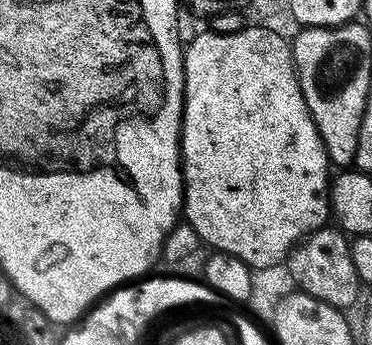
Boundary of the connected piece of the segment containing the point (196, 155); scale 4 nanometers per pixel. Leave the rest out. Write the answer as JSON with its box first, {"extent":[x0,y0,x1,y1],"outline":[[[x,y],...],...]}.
{"extent":[180,26,330,270],"outline":[[[247,26],[241,32],[204,32],[192,41],[187,41],[184,54],[184,120],[180,124],[180,163],[184,169],[183,219],[194,226],[209,249],[225,252],[234,258],[242,258],[248,267],[255,270],[281,263],[288,253],[311,232],[325,227],[330,220],[330,161],[322,138],[316,129],[314,118],[306,106],[306,98],[296,76],[296,64],[292,60],[289,41],[265,28]]]}

